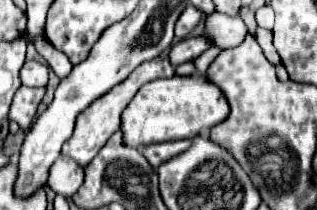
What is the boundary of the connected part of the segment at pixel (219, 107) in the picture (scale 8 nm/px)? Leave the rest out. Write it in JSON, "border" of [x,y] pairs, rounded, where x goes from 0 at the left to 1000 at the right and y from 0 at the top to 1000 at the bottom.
{"border":[[[552,352],[546,371],[483,381],[426,448],[426,467],[388,533],[382,619],[394,638],[394,686],[438,705],[533,667],[584,667],[584,657],[603,667],[634,629],[666,619],[666,600],[697,590],[716,552],[722,486],[685,400],[653,390],[653,371],[634,352],[603,362]]]}

